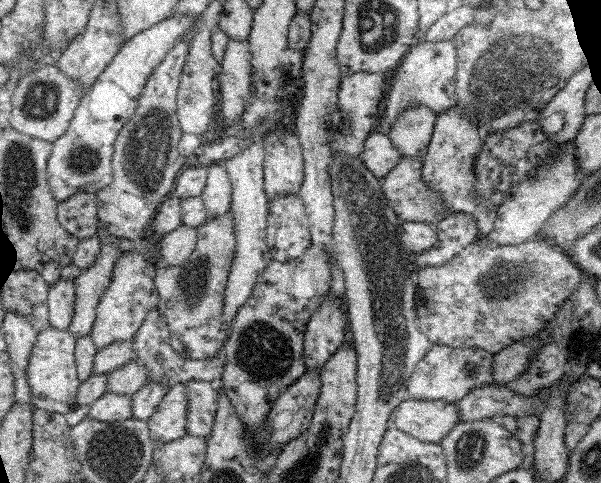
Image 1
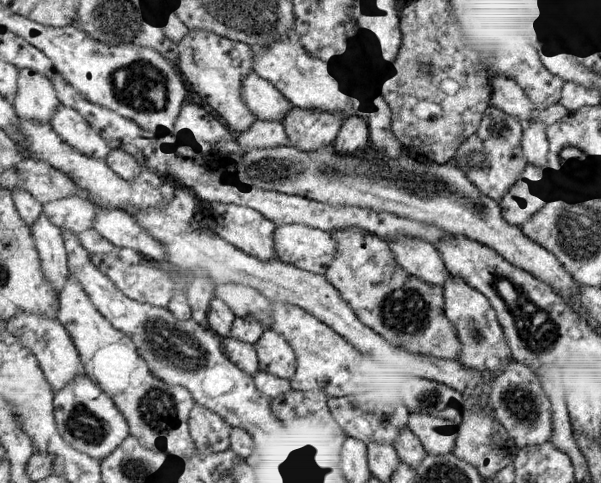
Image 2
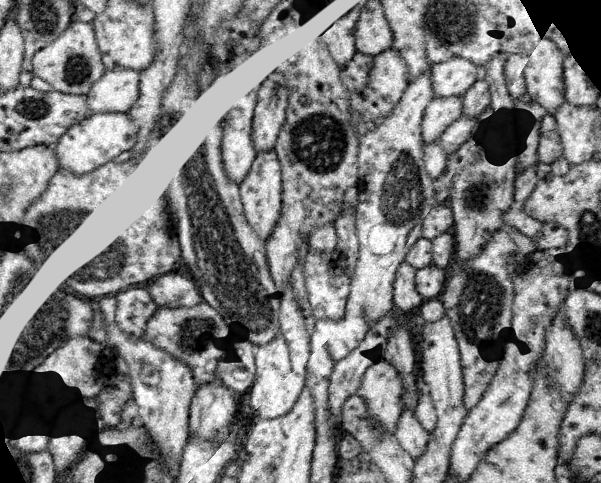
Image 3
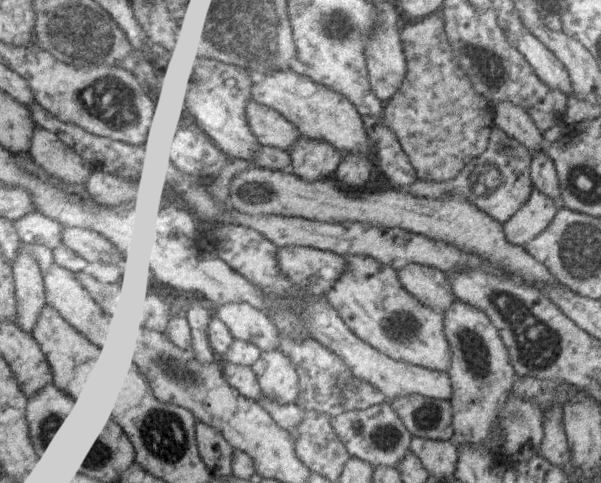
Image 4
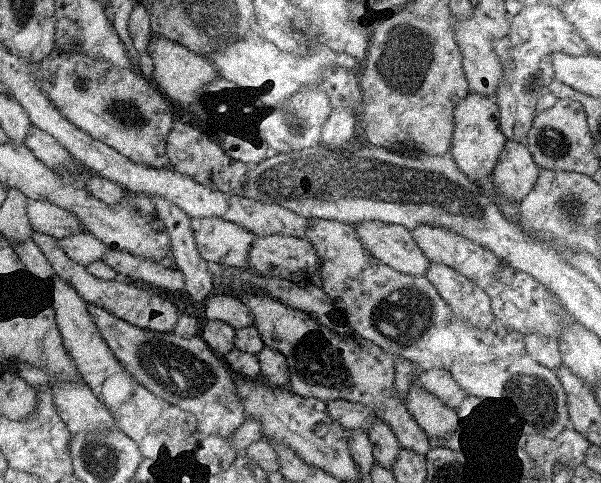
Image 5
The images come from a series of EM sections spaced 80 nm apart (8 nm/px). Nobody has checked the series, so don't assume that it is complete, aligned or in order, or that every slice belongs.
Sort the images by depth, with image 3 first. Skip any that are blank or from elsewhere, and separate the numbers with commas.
3, 5, 1, 2, 4

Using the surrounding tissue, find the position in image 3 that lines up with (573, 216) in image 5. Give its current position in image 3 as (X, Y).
(136, 16)

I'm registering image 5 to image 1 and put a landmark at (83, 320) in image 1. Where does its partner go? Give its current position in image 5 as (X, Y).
(320, 479)

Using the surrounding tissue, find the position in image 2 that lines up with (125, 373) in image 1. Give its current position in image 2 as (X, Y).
(372, 450)

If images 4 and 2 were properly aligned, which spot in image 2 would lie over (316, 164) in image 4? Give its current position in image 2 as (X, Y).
(312, 142)

